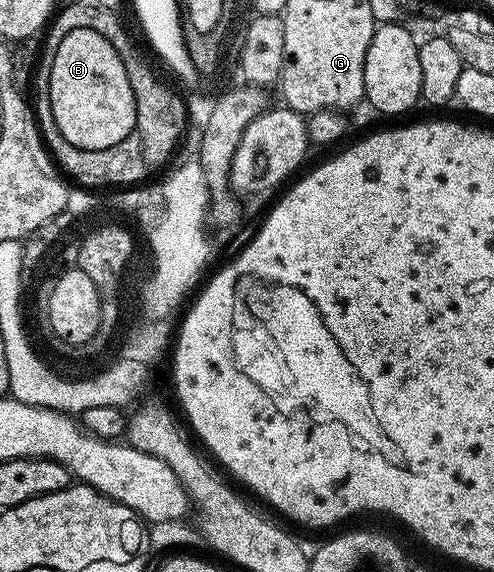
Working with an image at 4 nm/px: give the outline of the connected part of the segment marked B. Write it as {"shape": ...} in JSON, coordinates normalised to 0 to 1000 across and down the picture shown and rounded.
{"shape":[[[158,49],[132,59],[132,66],[123,66],[123,80],[115,80],[115,96],[107,101],[107,122],[91,142],[99,147],[99,178],[107,185],[115,227],[132,234],[136,253],[168,257],[172,262],[206,262],[235,255],[237,248],[275,229],[269,150],[261,150],[261,136],[237,87],[204,59],[196,59],[196,52]]]}

